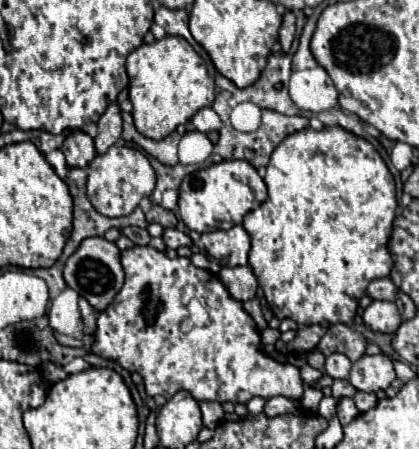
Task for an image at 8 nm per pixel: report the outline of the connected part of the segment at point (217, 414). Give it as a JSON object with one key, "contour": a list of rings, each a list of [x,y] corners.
{"contour":[[[204,402],[200,404],[200,410],[204,416],[204,426],[210,430],[214,430],[224,420],[224,410],[220,402]]]}

